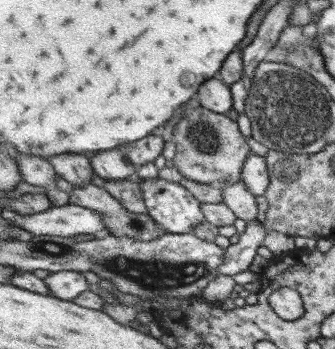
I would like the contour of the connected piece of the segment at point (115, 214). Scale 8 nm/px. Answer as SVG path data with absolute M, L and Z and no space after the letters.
M93 184L76 186L70 196L72 204L100 212L111 234L116 237L131 237L145 242L161 238L156 221L149 213L128 211L105 187Z

